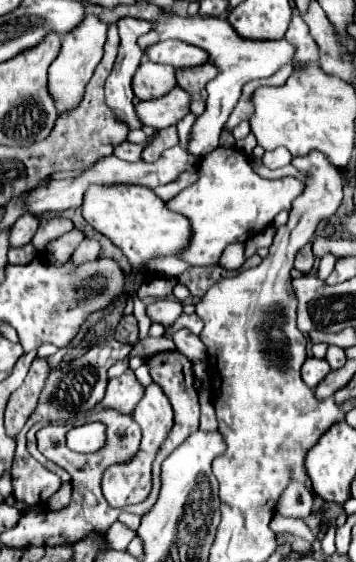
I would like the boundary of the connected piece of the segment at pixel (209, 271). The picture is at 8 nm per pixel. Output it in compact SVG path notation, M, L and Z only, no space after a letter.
M206 267L206 269L188 269L182 275L178 275L178 283L186 285L190 295L202 297L214 283L218 283L220 279L228 277L230 273L224 271L222 267Z

